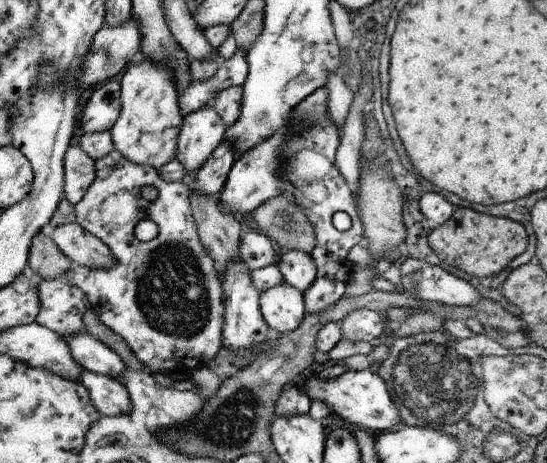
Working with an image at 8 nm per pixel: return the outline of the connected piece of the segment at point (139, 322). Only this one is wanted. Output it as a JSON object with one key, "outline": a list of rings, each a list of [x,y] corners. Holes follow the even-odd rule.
{"outline":[[[116,149],[110,151],[104,158],[95,161],[95,171],[96,178],[94,182],[88,187],[83,199],[75,204],[75,222],[87,231],[90,231],[102,242],[107,243],[117,258],[117,264],[111,269],[92,269],[73,264],[69,272],[62,278],[64,278],[64,281],[68,284],[72,284],[80,290],[83,290],[83,293],[88,297],[92,312],[96,314],[110,330],[113,330],[126,340],[132,352],[137,356],[137,359],[142,362],[142,364],[145,364],[151,370],[152,374],[154,374],[154,372],[163,372],[167,369],[193,373],[202,367],[206,367],[219,353],[219,350],[223,348],[222,334],[224,322],[226,322],[226,303],[222,301],[223,287],[221,280],[218,278],[218,272],[216,272],[214,259],[211,257],[208,250],[204,248],[202,240],[199,238],[198,223],[195,221],[194,211],[191,209],[190,196],[192,190],[188,188],[188,185],[183,184],[182,181],[172,183],[164,181],[160,176],[159,170],[148,165],[133,163],[124,155],[121,155],[120,151]],[[143,186],[154,186],[154,188],[156,188],[158,194],[155,200],[148,201],[142,197],[140,190],[142,190]],[[140,220],[152,220],[152,222],[156,222],[156,226],[158,226],[158,235],[156,238],[146,242],[136,238],[134,235],[134,226],[136,226]]]}

